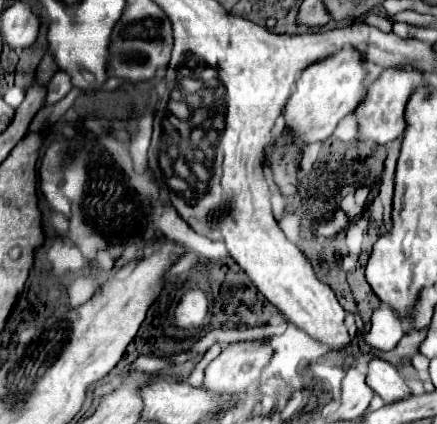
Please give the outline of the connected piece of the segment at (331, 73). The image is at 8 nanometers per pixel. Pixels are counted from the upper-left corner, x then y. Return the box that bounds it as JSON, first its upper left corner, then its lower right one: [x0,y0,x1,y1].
[285,47,365,145]

